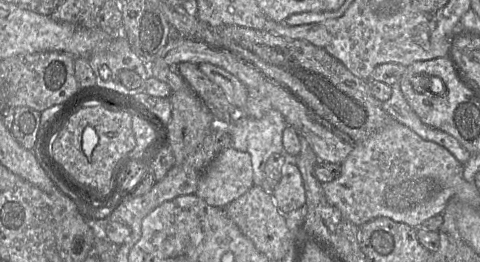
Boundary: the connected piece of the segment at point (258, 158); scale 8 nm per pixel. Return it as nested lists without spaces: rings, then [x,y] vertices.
[[[273,108],[260,119],[249,117],[238,110],[233,121],[220,123],[219,127],[230,134],[232,147],[250,154],[254,185],[262,186],[269,157],[284,152],[282,134],[286,126],[283,115]]]

